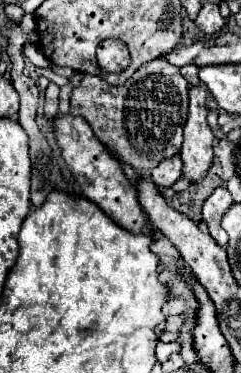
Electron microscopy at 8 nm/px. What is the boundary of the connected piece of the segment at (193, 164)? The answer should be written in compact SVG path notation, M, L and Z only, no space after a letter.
M197 85L197 87L189 87L189 117L187 117L187 123L183 127L185 131L185 141L183 141L183 147L181 147L181 157L183 157L183 175L189 177L189 181L199 181L211 167L211 161L213 161L213 131L207 123L207 113L209 113L209 107L207 107L207 87L203 85Z

